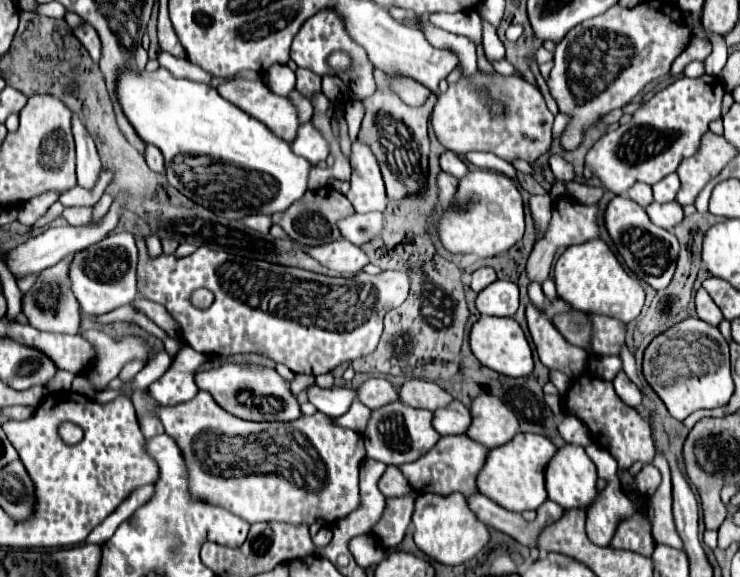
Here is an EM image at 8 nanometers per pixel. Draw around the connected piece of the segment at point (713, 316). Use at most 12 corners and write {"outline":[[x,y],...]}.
{"outline":[[703,288],[695,292],[697,316],[713,326],[723,320],[721,310]]}

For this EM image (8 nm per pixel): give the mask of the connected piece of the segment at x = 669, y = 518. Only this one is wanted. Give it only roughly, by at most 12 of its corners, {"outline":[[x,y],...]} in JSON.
{"outline":[[657,450],[652,464],[662,476],[651,496],[653,538],[681,550],[673,526],[671,471]]}

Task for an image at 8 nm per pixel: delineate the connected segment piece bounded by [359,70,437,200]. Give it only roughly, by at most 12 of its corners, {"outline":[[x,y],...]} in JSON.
{"outline":[[375,72],[359,138],[379,160],[387,196],[427,182],[435,94],[403,104]]}

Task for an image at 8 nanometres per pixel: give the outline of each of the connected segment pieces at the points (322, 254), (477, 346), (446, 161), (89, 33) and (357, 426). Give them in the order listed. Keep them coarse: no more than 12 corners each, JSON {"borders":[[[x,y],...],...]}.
{"borders":[[[347,240],[303,246],[313,260],[343,276],[357,274],[369,258]],[[481,316],[475,358],[505,376],[527,376],[533,354],[513,318]],[[449,150],[439,156],[441,170],[463,178],[469,172],[463,160]],[[83,22],[73,30],[95,62],[101,56],[101,42],[95,28]],[[359,400],[333,424],[365,430],[371,410]]]}

